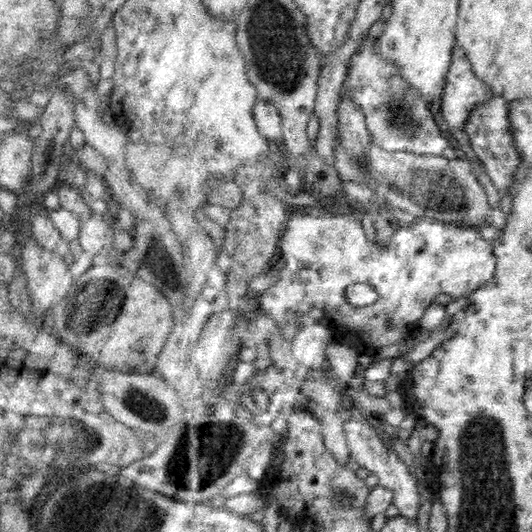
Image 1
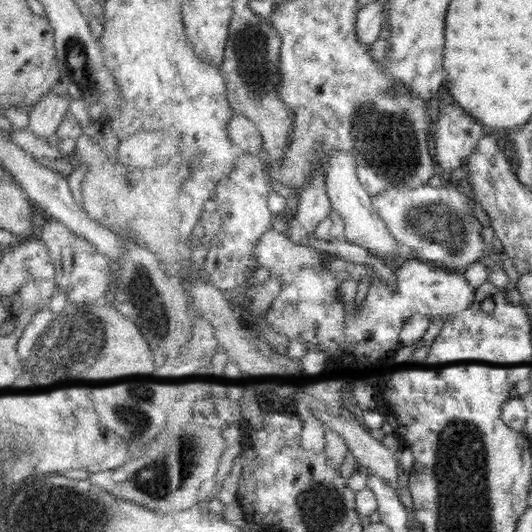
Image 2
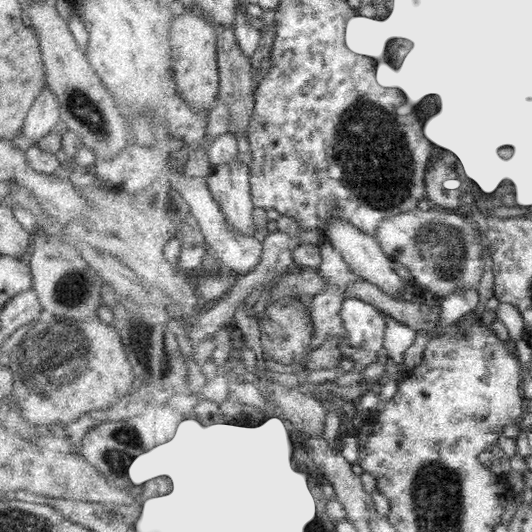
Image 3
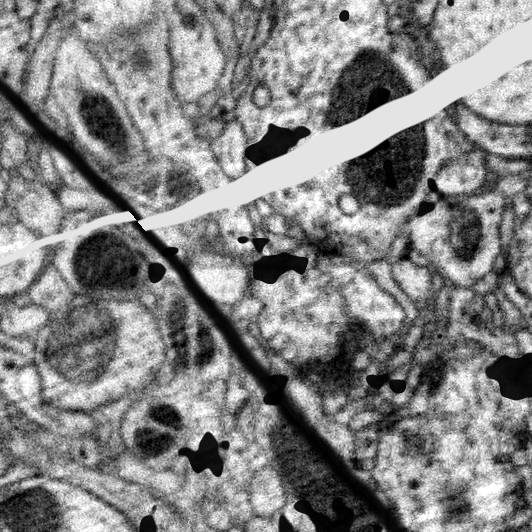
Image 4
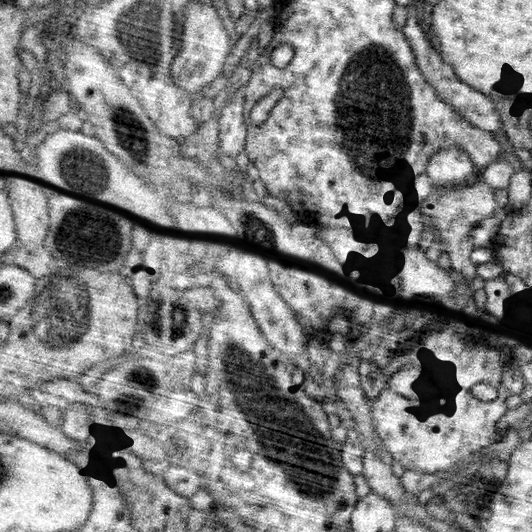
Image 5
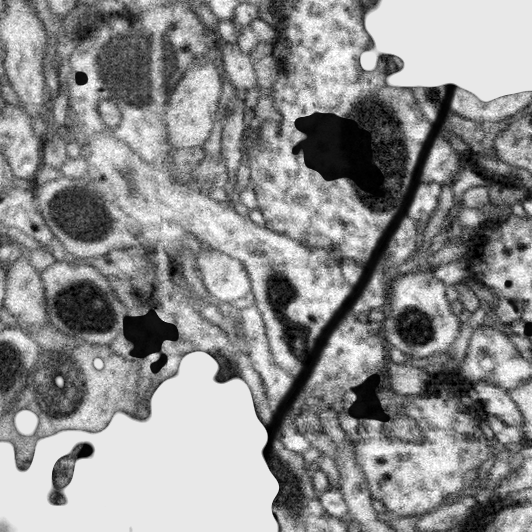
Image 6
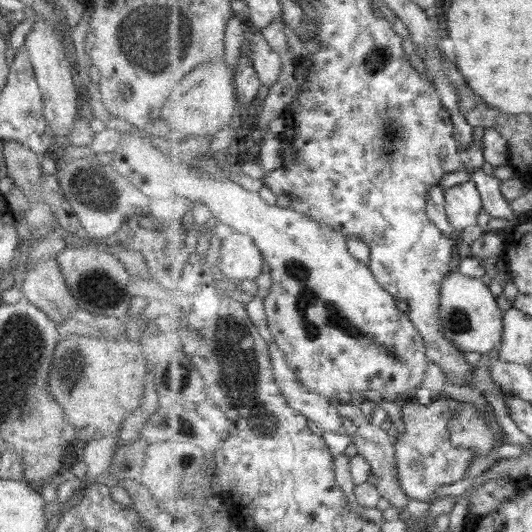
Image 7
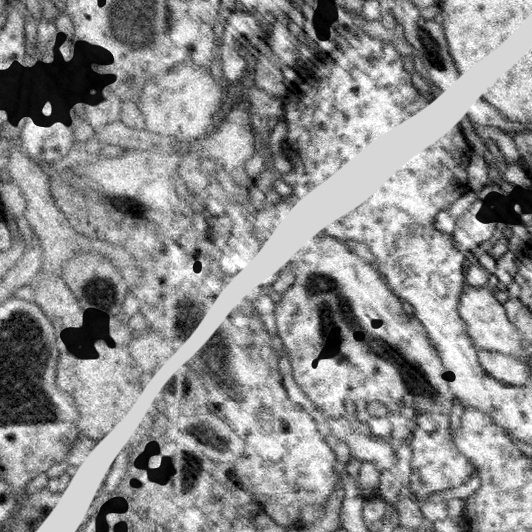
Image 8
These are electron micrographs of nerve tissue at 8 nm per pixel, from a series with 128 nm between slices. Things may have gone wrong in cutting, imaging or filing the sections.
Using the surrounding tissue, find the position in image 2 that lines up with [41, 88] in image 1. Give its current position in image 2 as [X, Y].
[25, 111]

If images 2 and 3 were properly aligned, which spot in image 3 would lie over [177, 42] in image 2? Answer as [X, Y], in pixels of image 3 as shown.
[167, 65]

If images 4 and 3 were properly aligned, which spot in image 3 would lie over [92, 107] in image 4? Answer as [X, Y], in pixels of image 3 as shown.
[96, 129]

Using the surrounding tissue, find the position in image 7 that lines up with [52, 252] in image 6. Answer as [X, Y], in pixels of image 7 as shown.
[67, 227]

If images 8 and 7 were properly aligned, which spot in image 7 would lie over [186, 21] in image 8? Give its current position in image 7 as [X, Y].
[199, 33]

